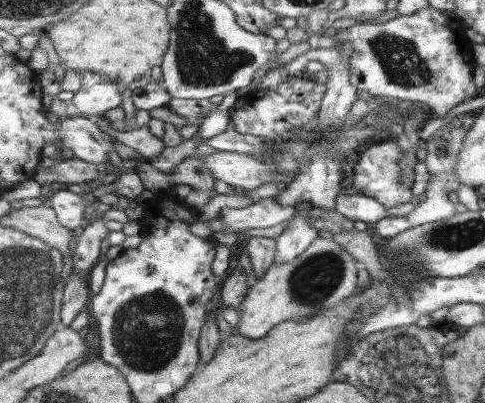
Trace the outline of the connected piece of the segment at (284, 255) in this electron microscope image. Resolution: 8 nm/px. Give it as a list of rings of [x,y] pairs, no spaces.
[[[310,204],[299,206],[286,229],[276,238],[276,263],[293,262],[299,255],[304,254],[316,239],[320,238],[319,231],[312,227],[308,219],[310,207]]]

